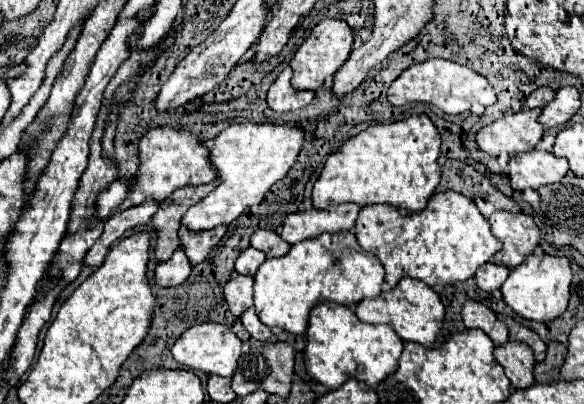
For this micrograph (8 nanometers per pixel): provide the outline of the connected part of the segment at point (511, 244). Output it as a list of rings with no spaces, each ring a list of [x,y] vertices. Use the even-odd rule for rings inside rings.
[[[495,210],[489,216],[491,230],[495,238],[503,242],[501,252],[497,252],[491,262],[507,268],[515,268],[525,260],[525,256],[533,254],[539,242],[539,228],[533,218],[527,214],[509,214],[505,210]]]

